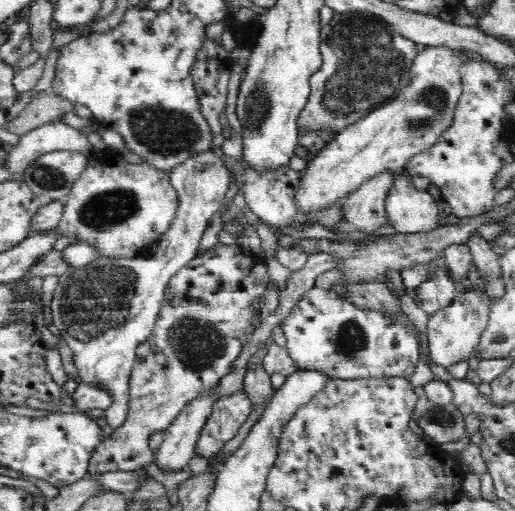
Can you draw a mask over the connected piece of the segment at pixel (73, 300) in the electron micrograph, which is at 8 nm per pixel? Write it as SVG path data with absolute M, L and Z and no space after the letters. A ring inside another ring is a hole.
M211 150L191 156L175 169L163 172L169 175L169 182L178 193L179 207L173 223L160 238L155 255L150 258L135 256L129 259L101 256L84 267L77 269L70 267L59 276L59 283L50 305L52 308L51 327L54 331L59 331L67 340L81 381L94 383L101 389L108 389L112 393L112 404L106 409L105 415L108 425L113 429L121 427L128 416L129 373L131 373L133 363L139 359L135 354L135 349L152 335L156 319L161 311L164 293L168 289L173 274L177 274L194 257L198 256L201 235L207 229L211 216L223 207L223 199L231 183L231 173L224 164L224 160Z

